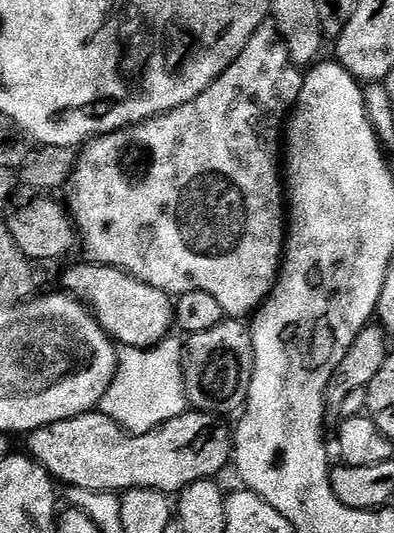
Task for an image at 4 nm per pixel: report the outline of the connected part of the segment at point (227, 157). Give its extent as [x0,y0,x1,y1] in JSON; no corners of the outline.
[67,25,303,321]

